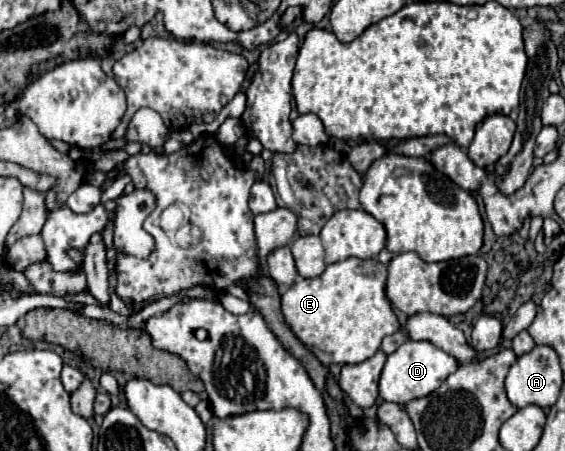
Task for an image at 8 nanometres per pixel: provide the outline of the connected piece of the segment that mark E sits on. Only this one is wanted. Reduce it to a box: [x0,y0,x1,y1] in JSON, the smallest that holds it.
[282,258,400,366]

